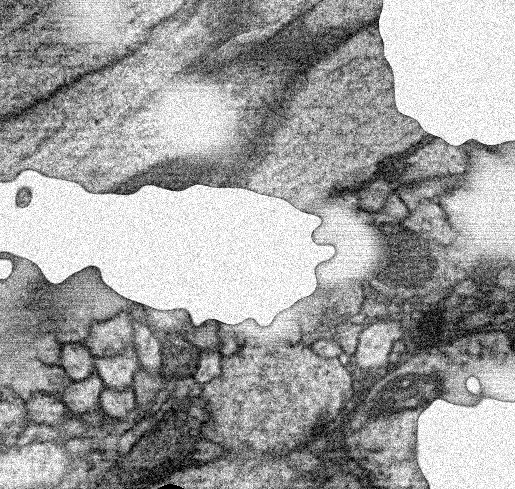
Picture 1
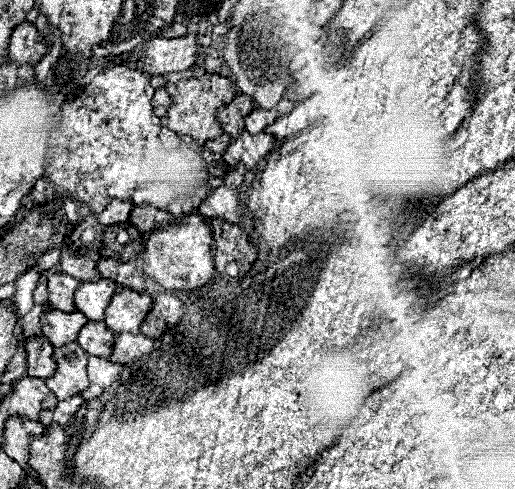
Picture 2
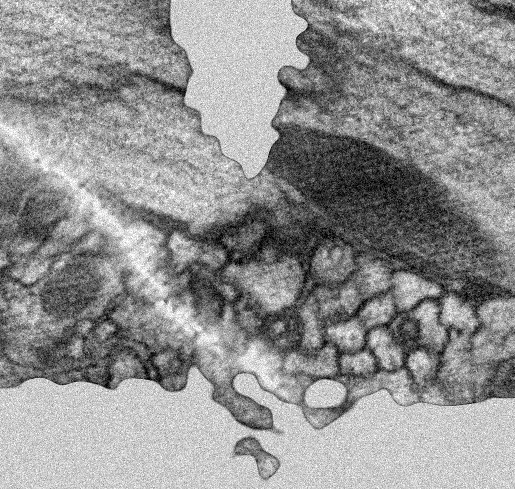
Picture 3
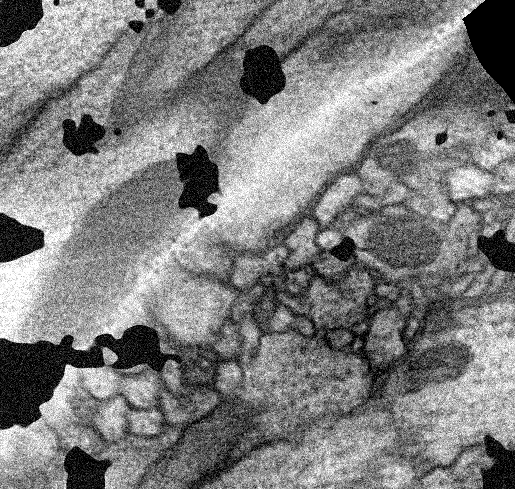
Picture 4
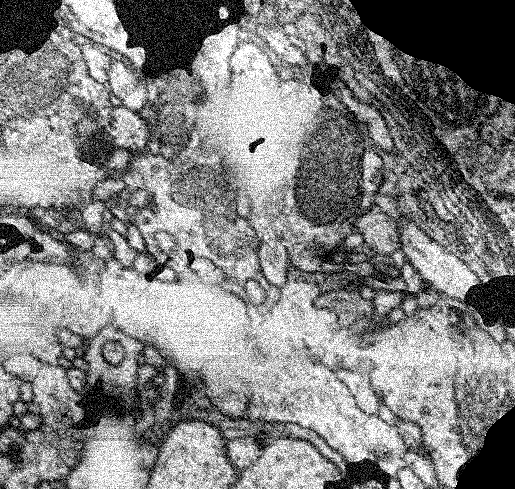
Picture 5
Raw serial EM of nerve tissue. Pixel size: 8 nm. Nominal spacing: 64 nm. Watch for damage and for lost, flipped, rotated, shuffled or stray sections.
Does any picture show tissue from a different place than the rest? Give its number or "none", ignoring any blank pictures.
5

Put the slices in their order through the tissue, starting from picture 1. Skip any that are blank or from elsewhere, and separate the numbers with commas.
1, 2, 4, 3

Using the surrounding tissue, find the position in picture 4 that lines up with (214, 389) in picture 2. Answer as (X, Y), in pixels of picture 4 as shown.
(72, 247)

